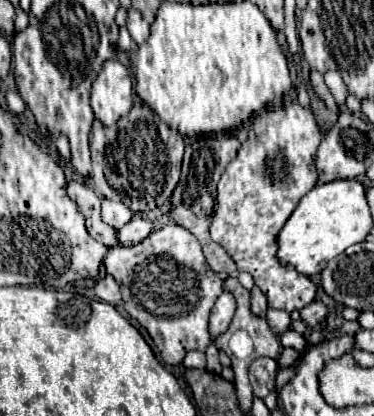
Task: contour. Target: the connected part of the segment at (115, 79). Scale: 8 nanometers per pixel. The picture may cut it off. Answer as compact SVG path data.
M105 61L89 93L95 119L105 125L113 125L121 115L127 115L133 105L131 73L119 61Z

